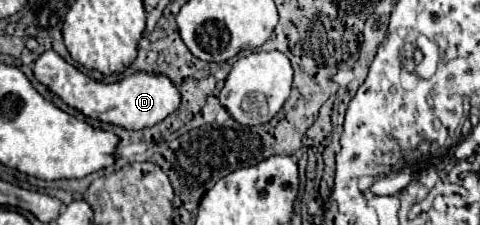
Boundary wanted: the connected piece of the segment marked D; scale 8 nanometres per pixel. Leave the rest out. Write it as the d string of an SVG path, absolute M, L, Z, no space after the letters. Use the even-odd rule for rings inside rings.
M54 50L42 52L36 58L32 72L40 84L48 86L48 90L54 92L56 96L60 96L64 100L64 104L68 104L70 108L82 112L88 118L94 118L94 120L100 120L106 124L116 124L126 130L142 130L142 128L154 126L180 106L180 92L172 84L172 80L166 76L136 72L136 74L132 74L124 80L118 80L114 84L104 84L104 82L96 82L96 80L88 78L78 68L70 66Z

